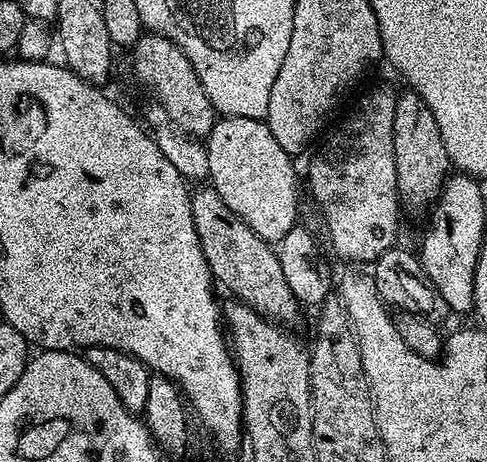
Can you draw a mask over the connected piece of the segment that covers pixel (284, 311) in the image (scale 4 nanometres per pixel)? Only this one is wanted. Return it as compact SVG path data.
M212 184L198 186L201 187L191 194L191 216L195 220L195 232L199 232L199 244L209 265L209 273L220 285L222 282L238 301L250 306L262 318L281 328L295 325L301 318L303 307L291 288L287 288L276 249L255 236L255 232L251 232L251 228L247 228L247 224L243 224L227 204L223 204Z

